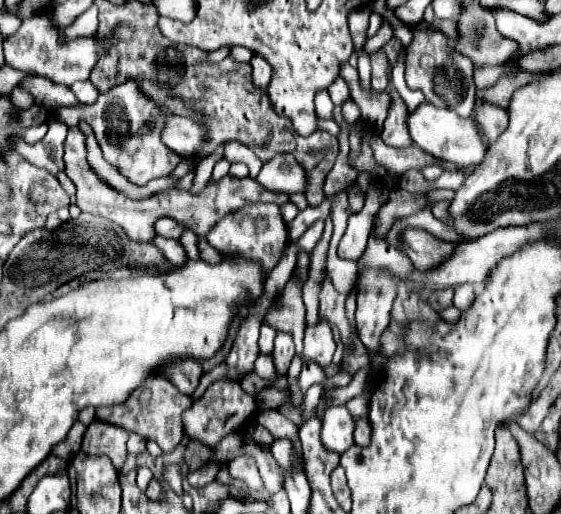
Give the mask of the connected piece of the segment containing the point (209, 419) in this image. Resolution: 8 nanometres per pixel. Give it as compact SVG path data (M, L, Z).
M217 381L205 391L205 395L199 401L195 401L191 405L191 409L187 409L183 413L183 429L189 437L199 439L207 447L215 449L223 437L241 431L257 409L259 409L257 407L257 397L247 395L239 383L235 383L235 381Z

